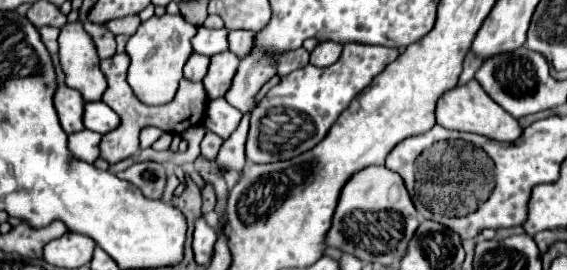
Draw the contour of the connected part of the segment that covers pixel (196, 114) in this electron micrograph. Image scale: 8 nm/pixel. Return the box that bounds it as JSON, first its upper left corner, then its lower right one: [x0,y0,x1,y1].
[100,54,206,164]

